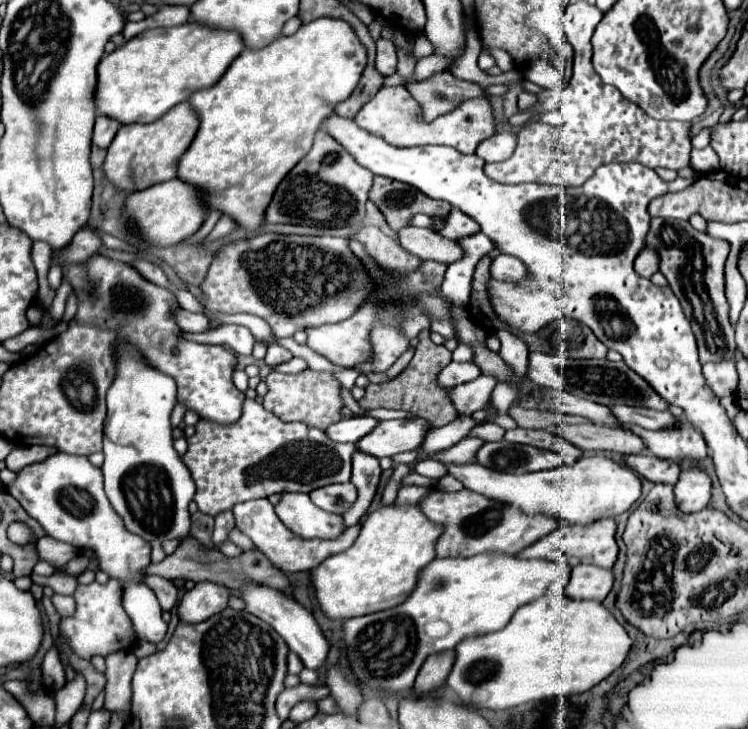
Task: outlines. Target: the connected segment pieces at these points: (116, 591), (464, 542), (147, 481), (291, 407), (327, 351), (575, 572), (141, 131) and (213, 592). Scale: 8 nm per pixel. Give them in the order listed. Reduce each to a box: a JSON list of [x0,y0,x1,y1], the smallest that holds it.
[[59,580,135,658],[419,490,559,558],[101,344,195,540],[263,370,343,430],[307,304,377,368],[565,566,613,602],[103,102,199,194],[177,582,231,624]]

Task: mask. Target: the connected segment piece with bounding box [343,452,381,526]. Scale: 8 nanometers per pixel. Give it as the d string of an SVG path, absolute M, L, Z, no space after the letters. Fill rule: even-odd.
M355 452L353 454L351 482L357 488L359 496L355 500L355 506L351 506L351 510L347 510L347 514L343 514L345 526L357 524L361 520L361 516L367 512L367 508L371 506L371 500L373 500L373 496L377 492L379 478L381 478L379 460L375 456L369 456L369 454Z

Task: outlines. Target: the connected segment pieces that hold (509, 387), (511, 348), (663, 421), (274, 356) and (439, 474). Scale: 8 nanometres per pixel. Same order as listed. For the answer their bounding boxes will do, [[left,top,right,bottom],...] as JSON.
[[491,383,517,412],[497,330,529,376],[611,406,681,430],[265,344,293,366],[415,460,447,478]]

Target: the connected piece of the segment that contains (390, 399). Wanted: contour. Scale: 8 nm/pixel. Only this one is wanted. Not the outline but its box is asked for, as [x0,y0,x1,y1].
[359,330,459,428]

